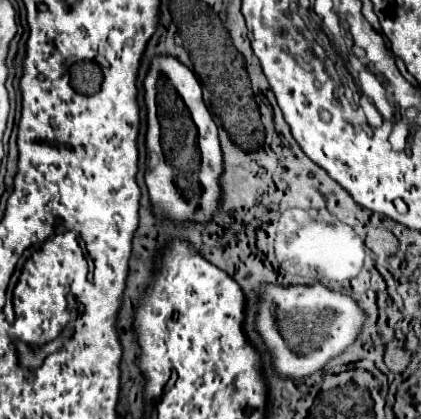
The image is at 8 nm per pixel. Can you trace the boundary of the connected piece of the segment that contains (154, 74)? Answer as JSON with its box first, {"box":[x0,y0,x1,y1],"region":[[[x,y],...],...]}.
{"box":[144,55,222,223],"region":[[[156,55],[150,61],[144,77],[144,101],[148,109],[148,131],[146,131],[146,187],[156,215],[166,215],[180,223],[184,221],[208,221],[218,209],[220,187],[218,177],[222,173],[222,153],[218,143],[218,127],[204,105],[202,89],[196,75],[170,55]]]}

